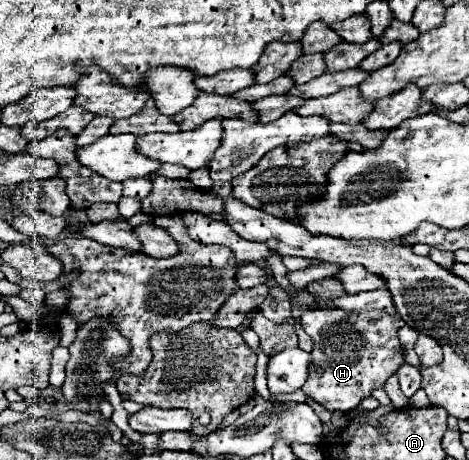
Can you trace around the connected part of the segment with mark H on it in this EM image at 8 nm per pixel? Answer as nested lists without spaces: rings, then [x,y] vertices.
[[[299,309],[299,311],[301,311],[299,321],[303,323],[303,329],[309,335],[313,335],[311,355],[315,355],[315,371],[311,371],[311,379],[307,379],[302,390],[307,397],[313,397],[313,401],[323,403],[325,409],[331,411],[355,409],[363,397],[371,395],[373,389],[383,387],[385,381],[403,363],[403,349],[399,345],[397,331],[405,323],[403,319],[399,319],[399,315],[391,315],[385,311],[361,311],[361,313],[323,311],[323,309],[313,311]]]

